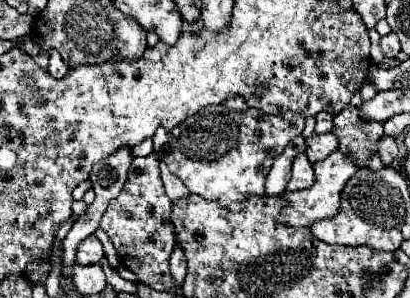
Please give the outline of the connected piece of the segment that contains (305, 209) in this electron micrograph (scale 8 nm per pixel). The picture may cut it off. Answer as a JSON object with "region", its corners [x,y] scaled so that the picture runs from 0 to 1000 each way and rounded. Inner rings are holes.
{"region":[[[817,503],[812,517],[802,517],[793,537],[778,537],[763,550],[763,570],[768,570],[768,617],[744,638],[744,644],[695,644],[695,671],[700,671],[700,691],[695,705],[676,725],[680,745],[695,745],[705,758],[759,758],[778,738],[793,738],[793,732],[812,732],[827,705],[832,705],[832,644],[841,631],[841,611],[871,584],[871,570],[880,570],[880,557],[871,557],[871,544],[846,517],[846,510],[832,510],[832,503]]]}

